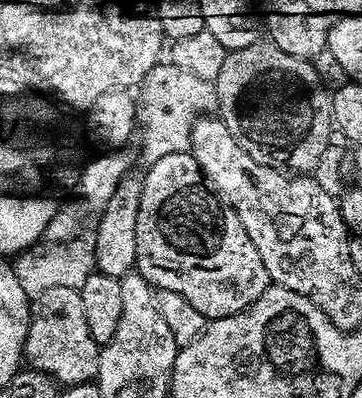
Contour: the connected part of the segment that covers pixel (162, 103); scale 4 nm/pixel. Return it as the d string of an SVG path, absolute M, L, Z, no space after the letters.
M159 61L154 68L142 78L140 84L140 106L136 111L136 131L142 134L142 159L143 164L149 165L160 161L168 153L184 151L190 145L190 126L194 120L213 112L218 106L218 93L215 84L204 77L196 77L196 73L188 73L169 61Z

